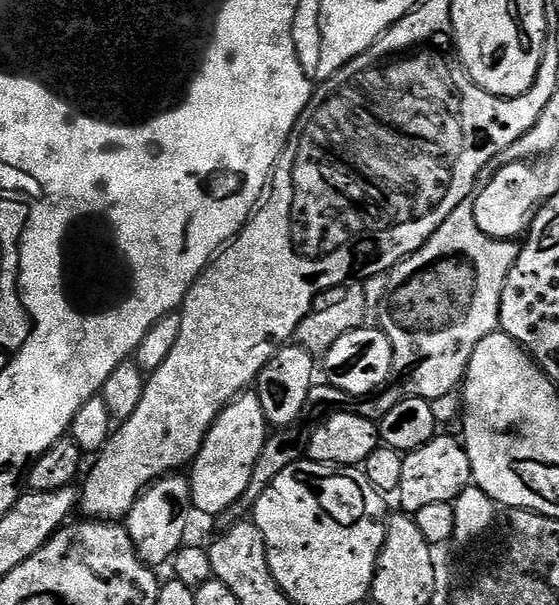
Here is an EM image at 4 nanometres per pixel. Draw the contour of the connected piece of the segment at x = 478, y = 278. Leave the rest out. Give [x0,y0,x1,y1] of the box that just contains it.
[242,197,520,504]

